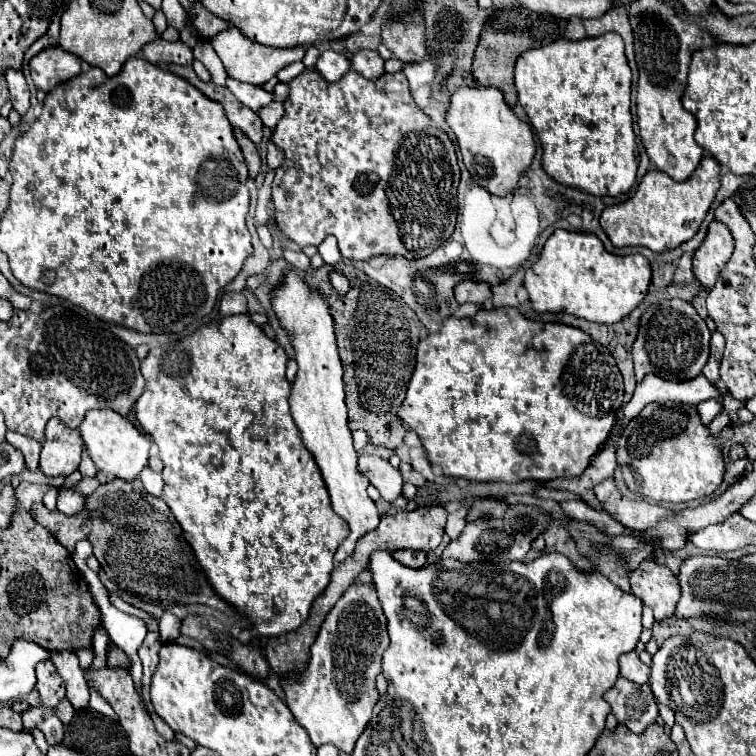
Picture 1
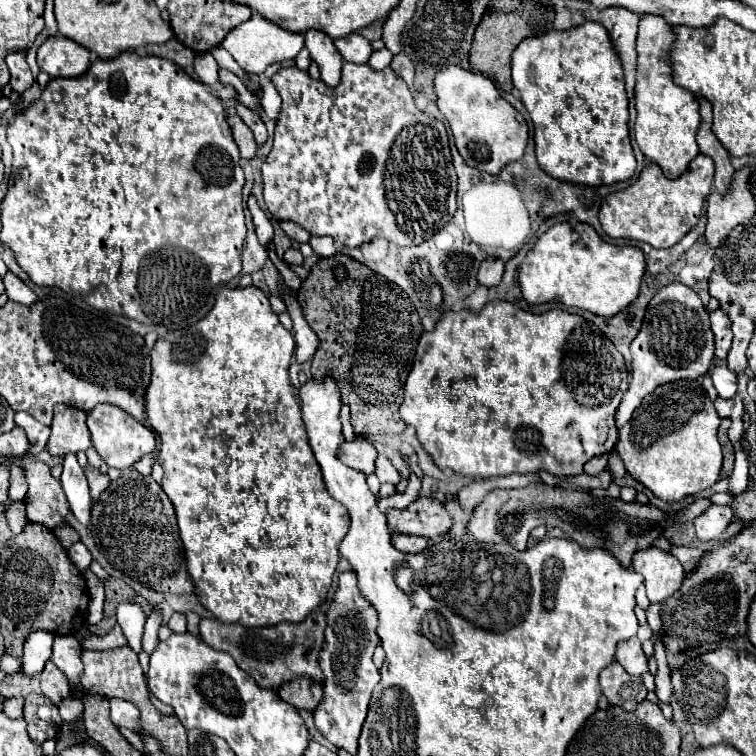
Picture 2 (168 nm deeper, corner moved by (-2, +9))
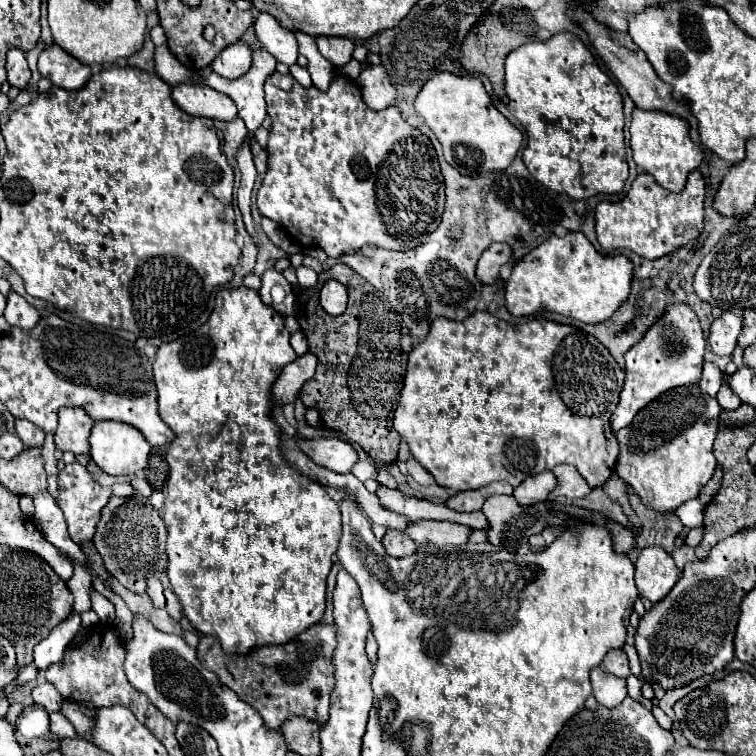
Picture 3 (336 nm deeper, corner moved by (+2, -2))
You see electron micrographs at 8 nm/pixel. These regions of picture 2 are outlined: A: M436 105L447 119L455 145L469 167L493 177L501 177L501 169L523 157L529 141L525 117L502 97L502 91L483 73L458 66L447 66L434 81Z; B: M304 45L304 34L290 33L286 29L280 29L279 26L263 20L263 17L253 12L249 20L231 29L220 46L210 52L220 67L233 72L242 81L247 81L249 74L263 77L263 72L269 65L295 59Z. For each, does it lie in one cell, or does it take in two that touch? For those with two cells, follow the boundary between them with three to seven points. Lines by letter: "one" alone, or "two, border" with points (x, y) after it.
A: one
B: two, border (219, 47), (222, 47), (248, 74)

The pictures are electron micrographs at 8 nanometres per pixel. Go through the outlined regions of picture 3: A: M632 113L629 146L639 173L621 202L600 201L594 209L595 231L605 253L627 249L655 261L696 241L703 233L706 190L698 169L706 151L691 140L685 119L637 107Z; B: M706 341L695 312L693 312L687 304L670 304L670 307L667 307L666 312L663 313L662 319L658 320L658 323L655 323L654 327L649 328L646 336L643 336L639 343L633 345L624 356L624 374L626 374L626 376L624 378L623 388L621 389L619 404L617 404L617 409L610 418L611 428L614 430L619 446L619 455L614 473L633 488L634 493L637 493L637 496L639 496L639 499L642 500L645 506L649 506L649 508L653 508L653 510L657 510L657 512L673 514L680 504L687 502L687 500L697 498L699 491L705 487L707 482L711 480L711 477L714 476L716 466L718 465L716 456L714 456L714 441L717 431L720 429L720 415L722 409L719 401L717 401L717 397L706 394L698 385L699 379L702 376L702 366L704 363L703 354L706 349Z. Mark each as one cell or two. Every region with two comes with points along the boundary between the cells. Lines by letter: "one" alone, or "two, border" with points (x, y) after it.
A: two, border (697, 169), (688, 175), (684, 187), (678, 192), (667, 190), (647, 172), (639, 172)
B: two, border (697, 383), (678, 385), (663, 391), (647, 403), (627, 425), (615, 433)

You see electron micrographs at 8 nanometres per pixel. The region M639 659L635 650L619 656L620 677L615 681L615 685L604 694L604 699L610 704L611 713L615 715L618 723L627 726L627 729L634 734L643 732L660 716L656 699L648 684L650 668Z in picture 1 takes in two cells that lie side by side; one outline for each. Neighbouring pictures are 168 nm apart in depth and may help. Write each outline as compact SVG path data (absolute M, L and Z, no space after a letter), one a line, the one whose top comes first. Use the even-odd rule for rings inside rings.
M635 650L619 656L620 677L635 684L647 684L650 668L639 659L639 655Z
M619 677L605 692L604 699L610 704L611 713L618 723L627 726L634 734L643 732L660 716L648 683L639 685Z

